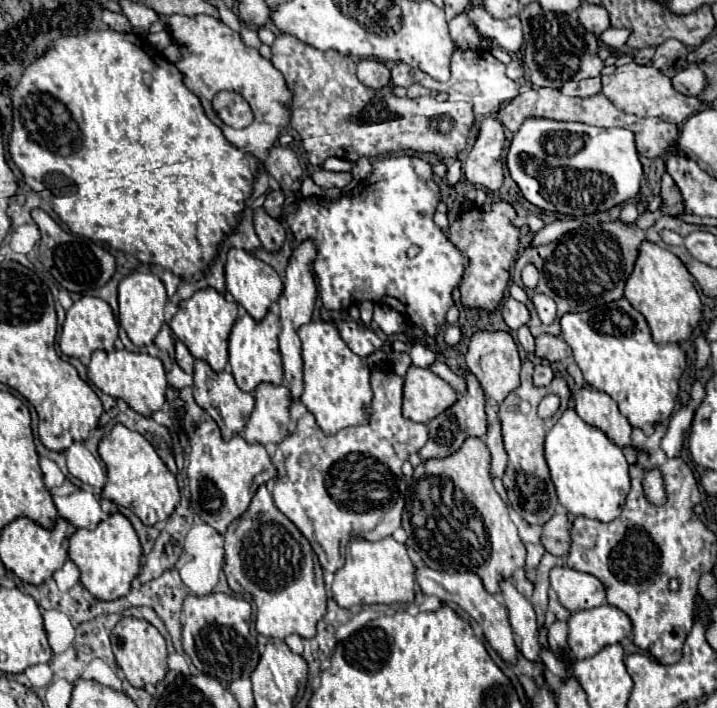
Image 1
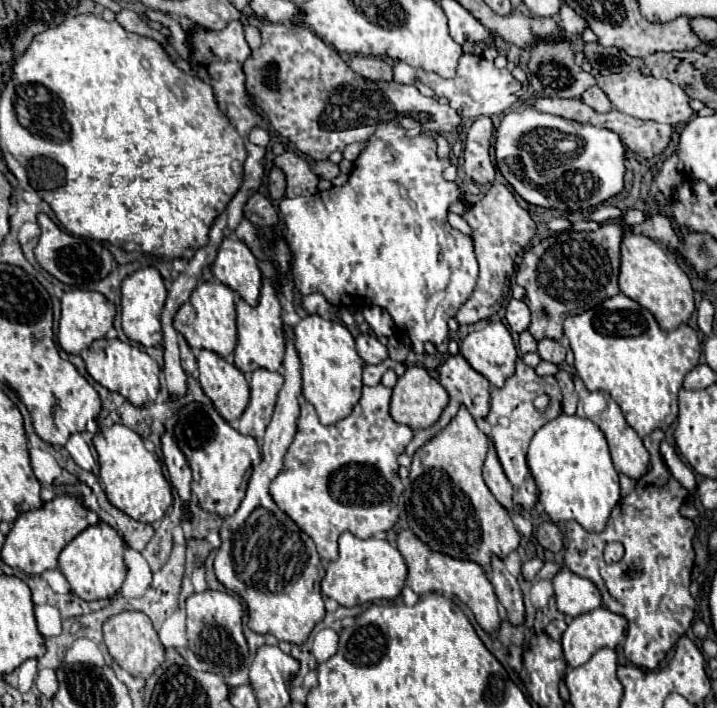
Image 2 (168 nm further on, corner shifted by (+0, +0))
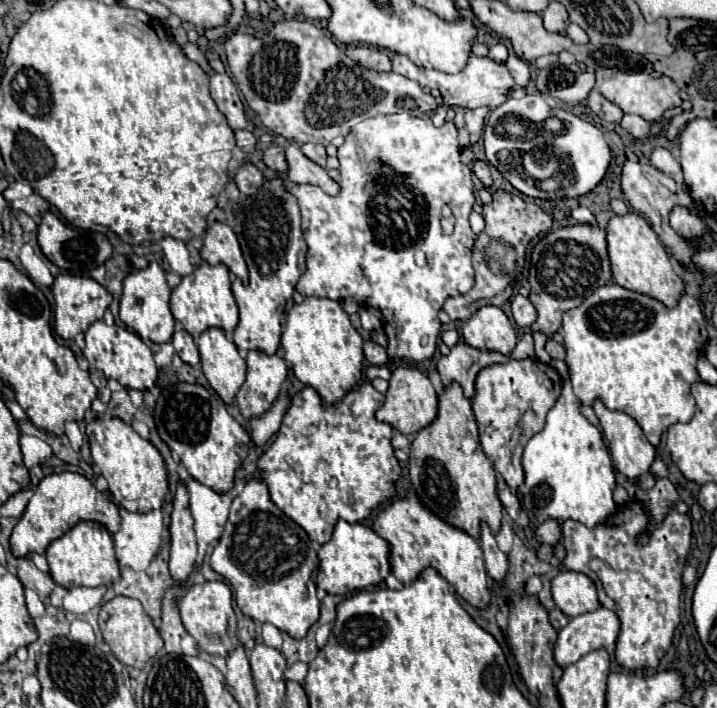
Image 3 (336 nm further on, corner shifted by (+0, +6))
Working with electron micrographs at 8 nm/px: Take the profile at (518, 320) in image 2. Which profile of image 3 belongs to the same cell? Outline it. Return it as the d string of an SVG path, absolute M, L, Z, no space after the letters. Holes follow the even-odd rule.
M514 295L512 299L512 317L518 327L530 327L536 321L536 309L530 299L522 295Z

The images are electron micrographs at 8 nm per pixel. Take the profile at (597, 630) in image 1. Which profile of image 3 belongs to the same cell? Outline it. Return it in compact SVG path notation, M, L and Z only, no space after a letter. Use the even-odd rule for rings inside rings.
M598 607L596 611L572 617L568 625L558 633L554 659L560 667L568 667L594 649L606 649L612 653L618 633L620 619L606 607Z

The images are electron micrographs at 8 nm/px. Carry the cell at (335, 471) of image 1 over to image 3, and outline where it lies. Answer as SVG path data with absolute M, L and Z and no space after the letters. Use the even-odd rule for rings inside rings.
M368 381L350 389L340 403L328 409L322 407L322 399L312 387L304 387L292 397L290 409L282 419L274 443L258 459L256 475L268 483L270 499L292 521L296 521L312 541L320 545L332 539L332 531L338 519L344 519L348 523L360 523L396 495L396 481L402 475L402 467L394 457L392 425L380 423L374 417L376 411L382 407L382 403L384 403L384 395L378 393L374 385Z

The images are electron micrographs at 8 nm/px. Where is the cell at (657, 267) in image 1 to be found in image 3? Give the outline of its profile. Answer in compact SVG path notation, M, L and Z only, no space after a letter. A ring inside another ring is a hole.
M628 213L624 217L614 215L608 221L606 231L608 231L608 253L614 281L624 289L658 299L666 307L676 307L680 297L684 295L684 281L676 275L670 255L666 253L664 245L660 243L658 235L652 231L648 221L634 213Z

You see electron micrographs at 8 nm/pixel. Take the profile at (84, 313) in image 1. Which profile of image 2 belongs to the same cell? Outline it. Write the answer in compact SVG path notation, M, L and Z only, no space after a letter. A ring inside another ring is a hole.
M72 289L66 291L62 297L62 315L58 325L58 345L66 353L80 353L82 349L88 349L92 341L106 337L106 331L112 327L116 315L114 303L110 303L102 293L98 291L82 291Z

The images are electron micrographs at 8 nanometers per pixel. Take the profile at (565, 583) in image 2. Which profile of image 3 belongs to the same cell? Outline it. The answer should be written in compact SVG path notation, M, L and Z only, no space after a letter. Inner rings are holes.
M560 571L552 579L552 595L558 609L568 617L576 617L600 607L594 581L578 571Z

